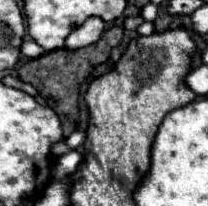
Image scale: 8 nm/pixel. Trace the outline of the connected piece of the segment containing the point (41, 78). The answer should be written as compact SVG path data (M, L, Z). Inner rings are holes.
M91 44L85 46L83 50L53 50L53 52L45 52L43 56L35 58L35 60L27 60L21 68L19 68L19 78L23 82L31 82L33 86L39 88L39 92L49 98L49 106L57 112L57 116L61 118L63 124L63 134L69 136L75 128L77 128L77 118L79 118L79 110L77 110L77 100L79 100L79 86L81 82L85 82L85 78L91 74L95 62L101 64L109 58L111 48L115 44Z

